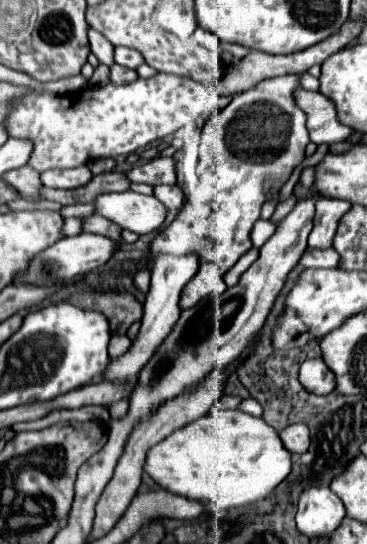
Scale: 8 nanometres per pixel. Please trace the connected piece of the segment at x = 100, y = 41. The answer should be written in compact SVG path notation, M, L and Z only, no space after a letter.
M89 28L89 42L91 42L91 52L97 56L97 60L111 66L113 64L113 44L103 34L91 28Z

